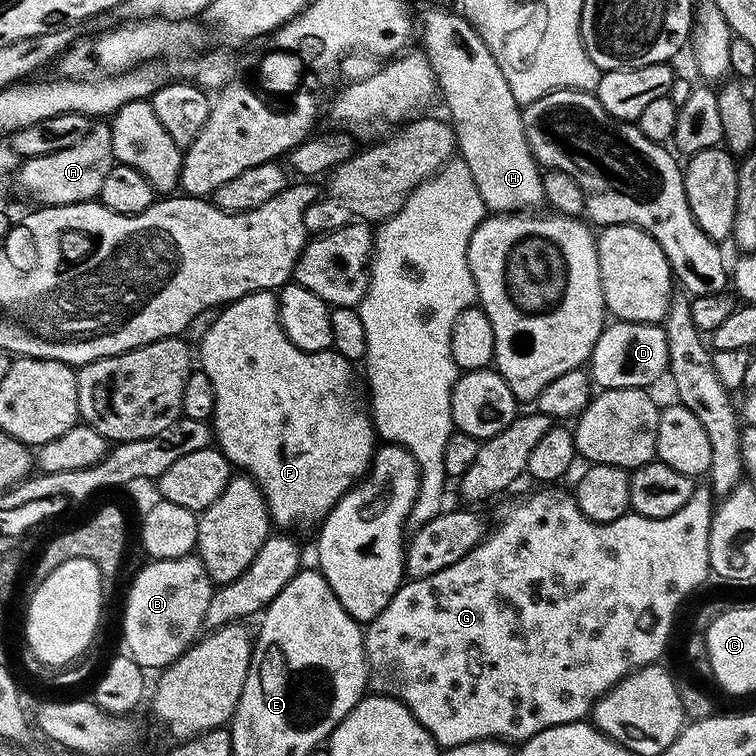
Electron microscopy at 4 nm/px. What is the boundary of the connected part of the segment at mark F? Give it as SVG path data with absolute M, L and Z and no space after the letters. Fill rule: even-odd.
M272 290L251 292L250 295L244 296L240 300L233 300L231 304L221 307L215 313L215 316L217 315L216 321L204 332L204 341L200 344L200 352L198 348L198 364L214 386L214 410L210 423L214 433L215 447L220 449L220 453L228 459L233 469L239 470L243 475L250 476L256 481L268 507L271 523L275 527L276 524L280 527L277 529L292 530L288 528L294 527L295 524L314 523L313 525L315 525L317 522L323 521L324 517L328 515L328 511L355 484L359 484L368 475L368 469L372 466L372 458L376 455L378 437L371 415L366 411L365 405L364 408L360 405L360 400L356 397L355 390L352 389L353 365L345 356L340 356L335 350L326 352L298 350L298 346L294 346L294 342L290 342L282 330L278 306L276 305L277 299L277 293Z

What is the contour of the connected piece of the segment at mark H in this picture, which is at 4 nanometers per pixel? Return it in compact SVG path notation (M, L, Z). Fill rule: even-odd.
M428 8L424 12L422 51L436 72L439 93L442 100L444 96L444 102L450 110L449 119L455 127L460 158L470 167L470 174L482 195L485 209L494 214L518 214L540 206L544 201L543 173L526 142L522 106L511 93L506 76L476 28L461 13Z

